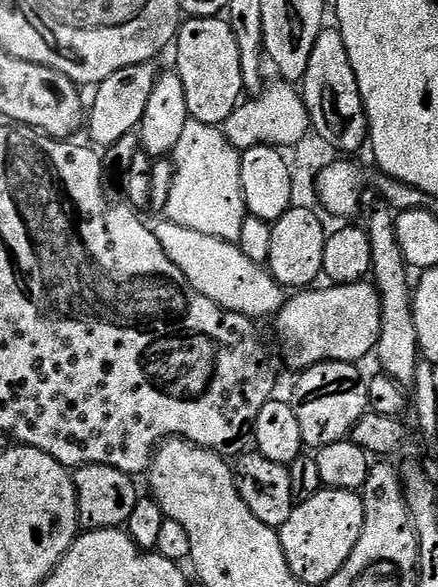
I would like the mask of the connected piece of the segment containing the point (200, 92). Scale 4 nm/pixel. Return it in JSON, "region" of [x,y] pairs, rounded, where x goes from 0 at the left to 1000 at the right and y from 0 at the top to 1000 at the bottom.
{"region":[[[511,27],[432,29],[406,49],[400,65],[404,83],[404,111],[400,123],[418,135],[418,162],[427,169],[427,189],[434,201],[457,210],[511,215],[516,203],[534,198],[543,179],[553,177],[559,143],[555,141],[555,114],[546,101],[546,73],[537,68],[537,53],[527,53],[521,34]]]}

